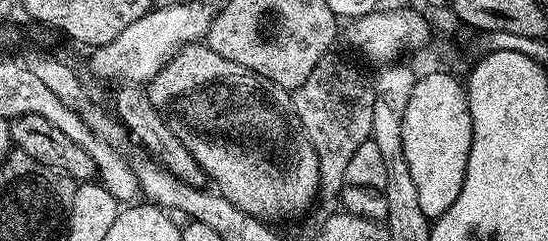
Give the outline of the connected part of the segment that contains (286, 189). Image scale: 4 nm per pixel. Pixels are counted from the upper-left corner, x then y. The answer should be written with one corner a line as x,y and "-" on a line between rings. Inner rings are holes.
202,41
182,46
163,65
145,86
149,100
173,128
173,136
189,148
189,152
206,171
208,179
241,212
276,224
282,218
299,218
311,205
319,192
319,157
310,138
297,125
292,95
285,88
273,84
265,76
217,56

